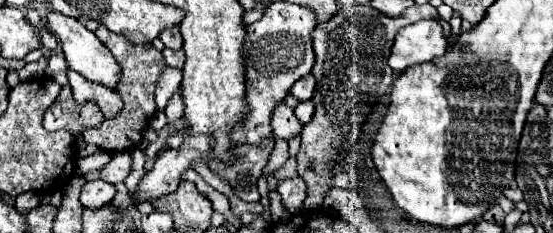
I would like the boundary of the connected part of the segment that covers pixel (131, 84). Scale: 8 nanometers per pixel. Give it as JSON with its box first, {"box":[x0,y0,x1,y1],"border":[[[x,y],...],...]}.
{"box":[83,26,167,154],"border":[[[99,26],[95,30],[95,34],[111,50],[111,54],[117,58],[117,62],[121,66],[121,82],[117,84],[117,92],[123,100],[123,108],[121,108],[121,114],[117,114],[117,118],[105,118],[101,122],[101,126],[97,126],[93,130],[85,130],[83,138],[85,138],[85,144],[95,144],[109,154],[131,152],[131,150],[137,150],[139,144],[143,142],[145,128],[149,126],[149,120],[157,112],[155,86],[157,86],[161,72],[167,68],[167,64],[163,60],[163,54],[159,50],[155,50],[151,44],[137,46],[137,44],[129,42],[127,38],[113,34],[105,26]]]}

